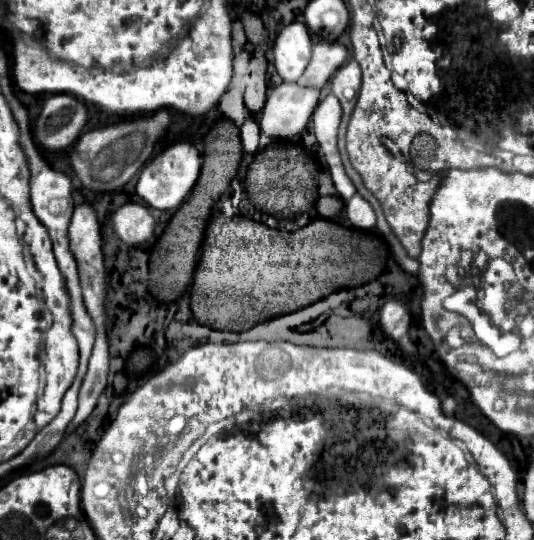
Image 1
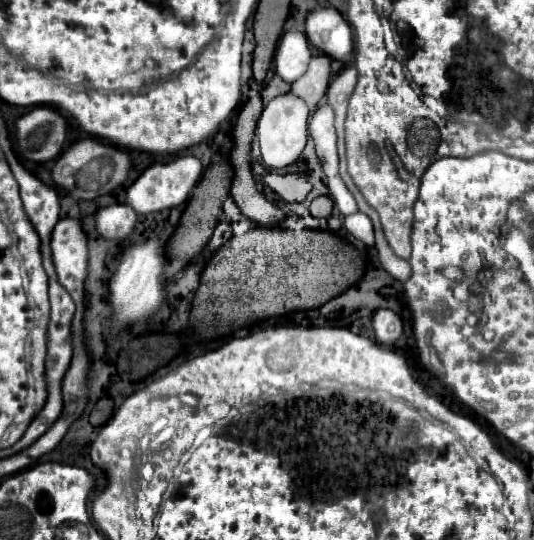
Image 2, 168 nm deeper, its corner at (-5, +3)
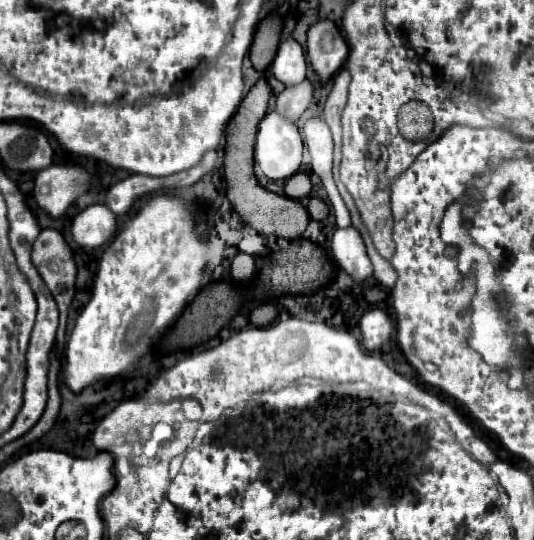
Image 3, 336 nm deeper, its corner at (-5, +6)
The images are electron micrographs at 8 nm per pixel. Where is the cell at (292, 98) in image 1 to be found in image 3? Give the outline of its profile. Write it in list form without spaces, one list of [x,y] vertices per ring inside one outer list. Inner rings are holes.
[[[277,110],[265,114],[259,122],[255,162],[271,180],[287,180],[301,166],[303,140],[295,122],[281,118]]]

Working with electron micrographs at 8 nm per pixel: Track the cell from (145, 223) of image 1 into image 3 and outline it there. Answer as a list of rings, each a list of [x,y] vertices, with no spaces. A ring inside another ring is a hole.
[[[93,204],[75,216],[71,232],[77,244],[97,248],[117,232],[117,216],[105,204]]]

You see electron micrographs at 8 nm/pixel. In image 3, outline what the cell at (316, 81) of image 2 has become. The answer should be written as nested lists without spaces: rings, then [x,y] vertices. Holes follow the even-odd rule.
[[[305,78],[305,82],[297,86],[287,86],[277,96],[277,110],[291,120],[299,120],[299,116],[309,108],[313,100],[313,92],[315,92],[315,84],[309,78]]]

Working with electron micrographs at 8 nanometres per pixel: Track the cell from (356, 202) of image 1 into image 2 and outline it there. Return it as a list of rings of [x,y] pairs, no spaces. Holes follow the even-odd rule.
[[[357,211],[357,213],[353,213],[353,215],[349,215],[345,219],[343,227],[347,229],[349,235],[353,235],[355,239],[359,239],[365,247],[373,247],[373,225],[371,225],[371,221],[369,221],[367,215],[363,215],[363,213]]]

